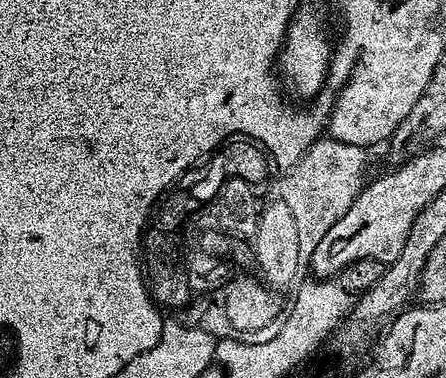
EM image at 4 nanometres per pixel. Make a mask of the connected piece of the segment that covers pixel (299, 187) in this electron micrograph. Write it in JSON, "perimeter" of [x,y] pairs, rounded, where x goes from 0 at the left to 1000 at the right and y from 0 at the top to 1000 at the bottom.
{"perimeter":[[[717,362],[664,426],[659,442],[619,474],[617,497],[590,540],[594,566],[581,608],[581,688],[590,706],[590,749],[552,738],[491,770],[491,780],[482,780],[482,802],[473,802],[473,815],[455,841],[460,873],[471,886],[482,889],[484,899],[520,897],[552,907],[612,902],[621,857],[643,841],[670,757],[691,735],[702,659],[711,659],[711,648],[720,648],[720,627],[729,627],[729,616],[738,616],[738,606],[747,606],[747,595],[756,595],[756,585],[774,574],[783,542],[791,542],[805,508],[814,503],[823,410],[825,402],[800,384],[774,384],[740,362]]]}

